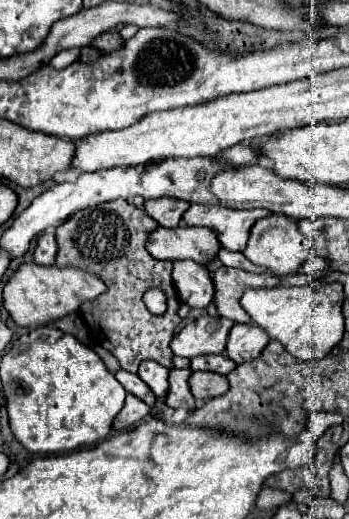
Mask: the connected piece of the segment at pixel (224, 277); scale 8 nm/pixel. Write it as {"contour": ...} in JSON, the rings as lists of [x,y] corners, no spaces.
{"contour":[[[219,267],[213,273],[215,305],[221,317],[233,323],[249,323],[249,313],[241,307],[239,299],[247,287],[277,287],[279,277],[271,273],[247,273],[243,269]]]}

